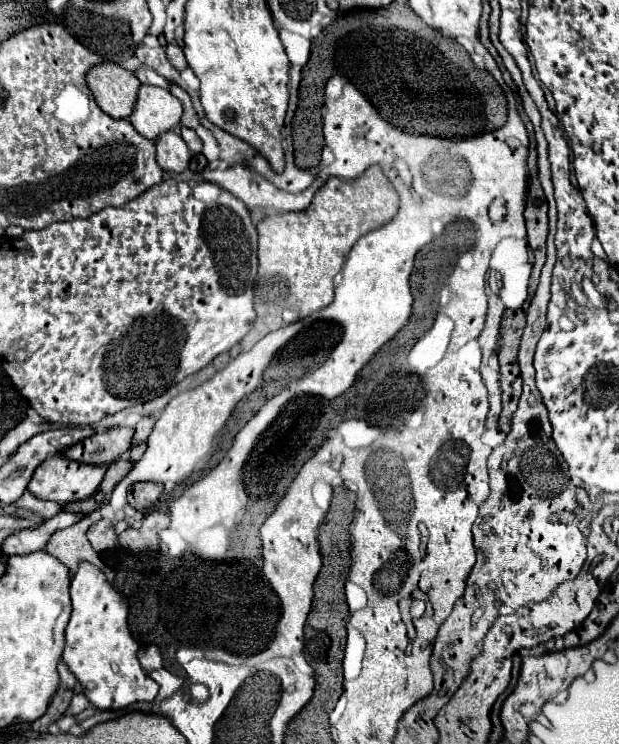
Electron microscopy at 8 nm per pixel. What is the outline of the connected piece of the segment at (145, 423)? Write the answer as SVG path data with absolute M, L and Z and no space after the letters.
M151 417L141 419L137 423L137 427L135 427L135 435L133 435L133 445L131 447L137 447L139 443L145 443L149 433L151 433L151 429L153 429L153 425L155 425L155 419L151 419Z

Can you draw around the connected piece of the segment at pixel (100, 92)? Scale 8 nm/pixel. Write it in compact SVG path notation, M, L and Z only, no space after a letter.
M103 61L87 71L87 87L91 89L95 103L111 117L127 119L133 111L139 79L125 67Z

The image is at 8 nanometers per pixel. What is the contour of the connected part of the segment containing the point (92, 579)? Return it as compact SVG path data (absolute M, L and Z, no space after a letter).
M79 563L71 581L73 613L67 631L63 663L81 683L85 697L101 711L123 709L135 701L153 701L159 685L147 675L137 659L139 645L133 639L127 617L127 599L91 563Z

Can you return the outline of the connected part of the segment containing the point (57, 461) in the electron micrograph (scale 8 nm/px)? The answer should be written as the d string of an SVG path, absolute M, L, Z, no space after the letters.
M53 455L49 459L45 459L45 463L41 463L27 489L39 497L39 499L51 499L51 501L57 501L57 503L71 503L71 501L81 501L81 499L87 499L89 495L93 495L99 487L99 483L103 481L103 475L107 471L109 465L89 465L89 463L81 463L81 461L73 461L73 459L67 459L65 455Z

